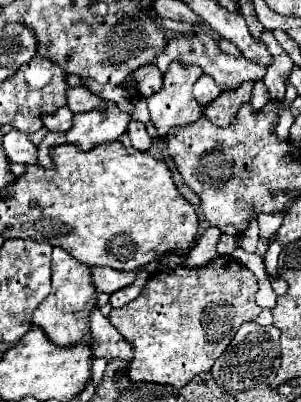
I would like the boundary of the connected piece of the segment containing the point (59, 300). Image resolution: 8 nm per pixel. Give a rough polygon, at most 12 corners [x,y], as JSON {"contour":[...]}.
{"contour":[[52,253],[52,291],[32,323],[56,347],[90,335],[88,265]]}

